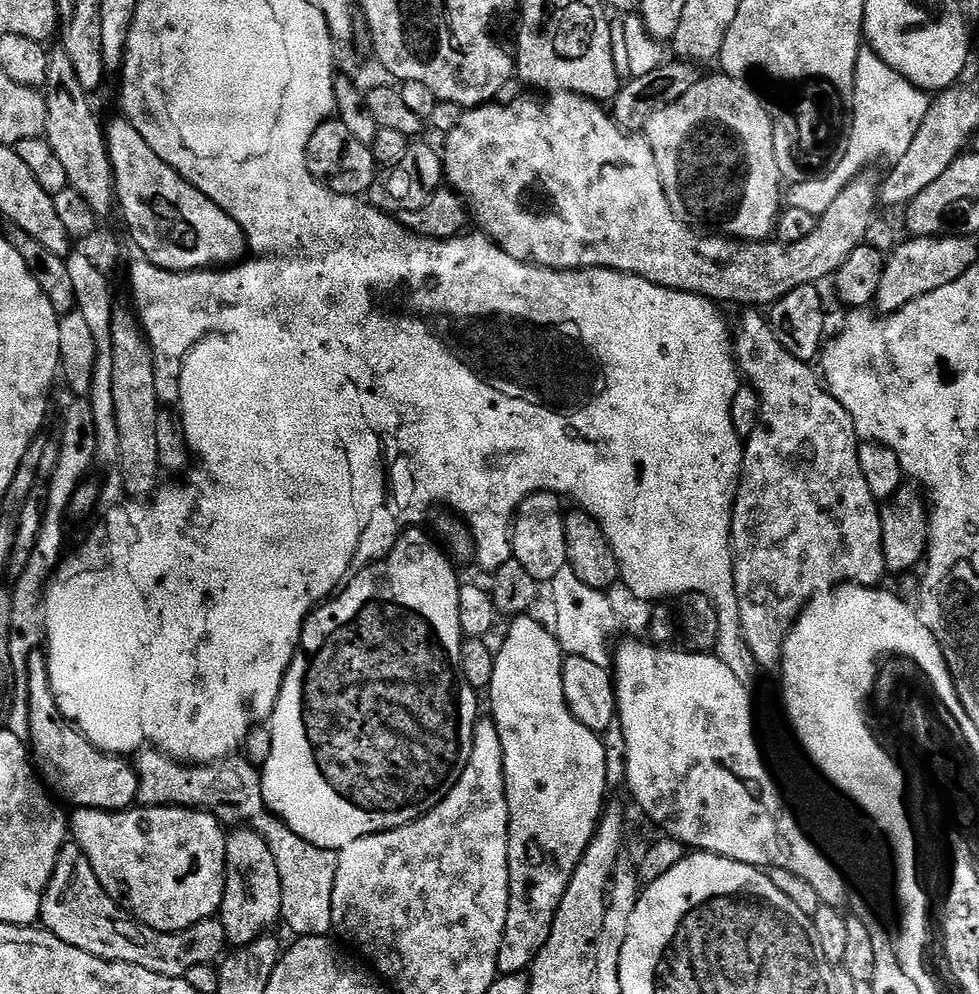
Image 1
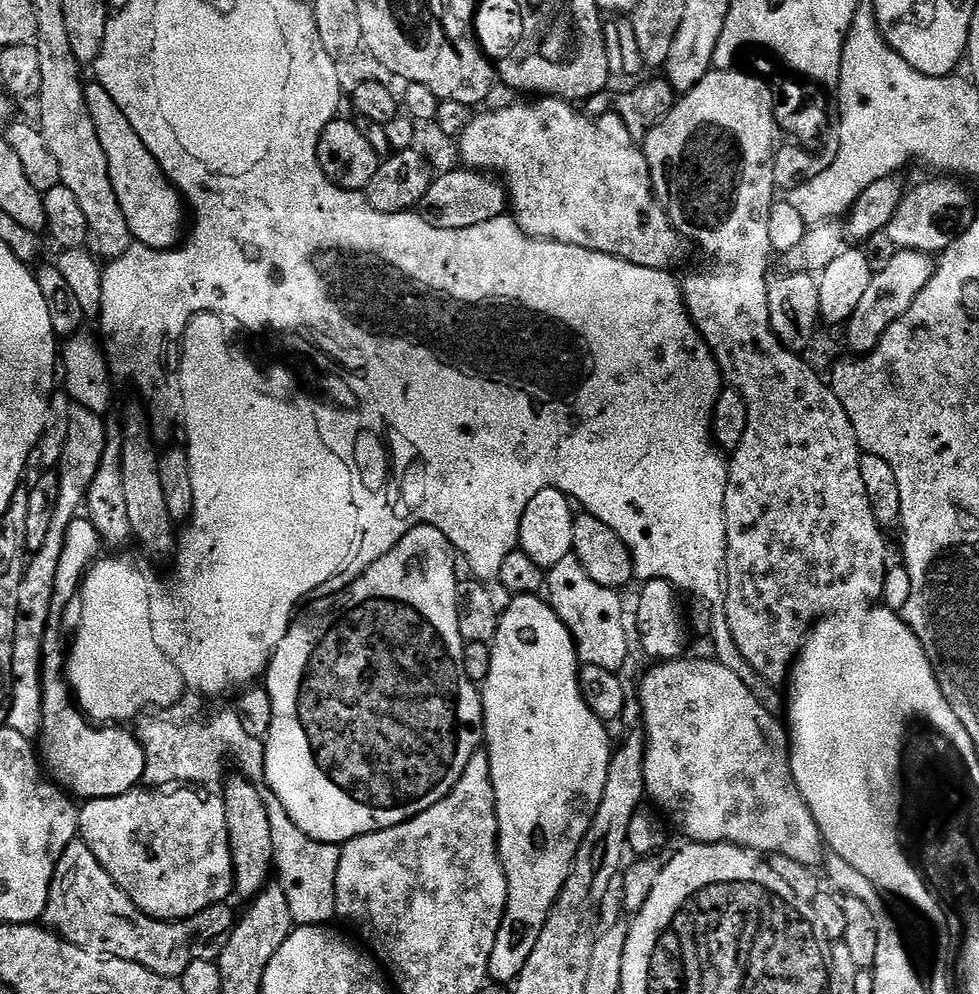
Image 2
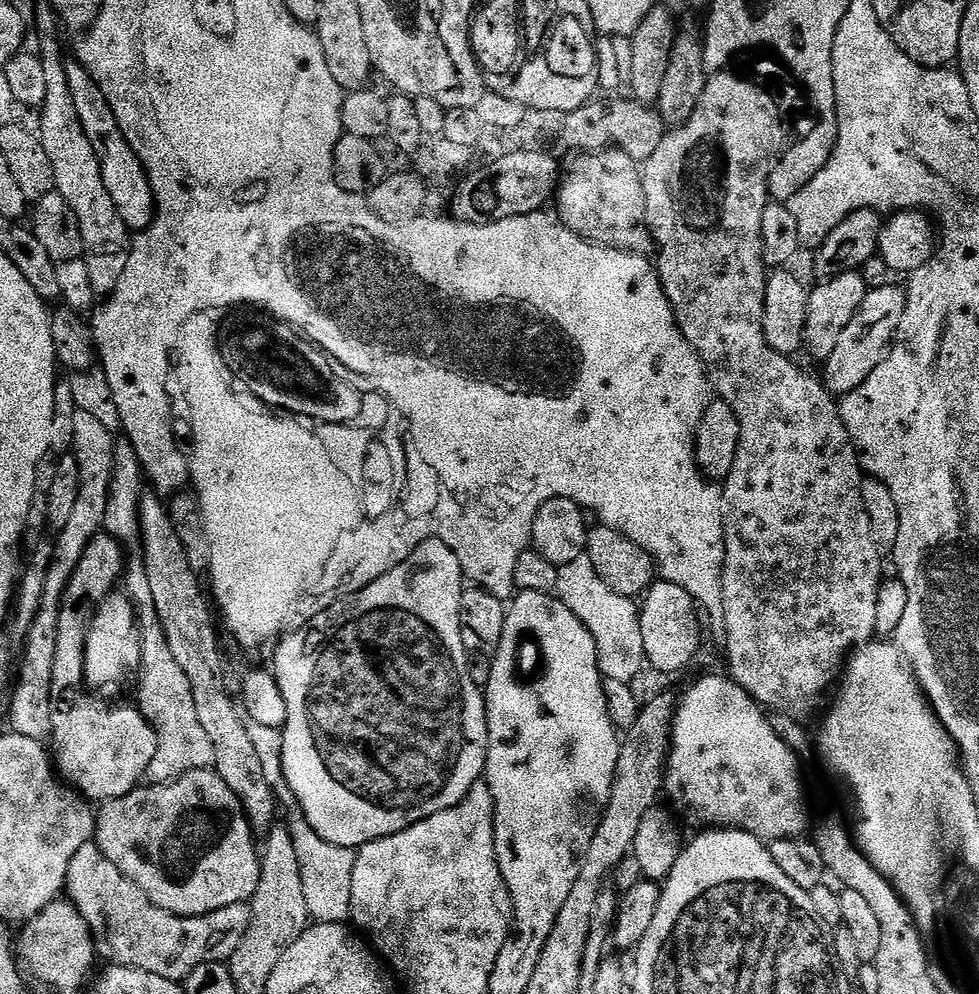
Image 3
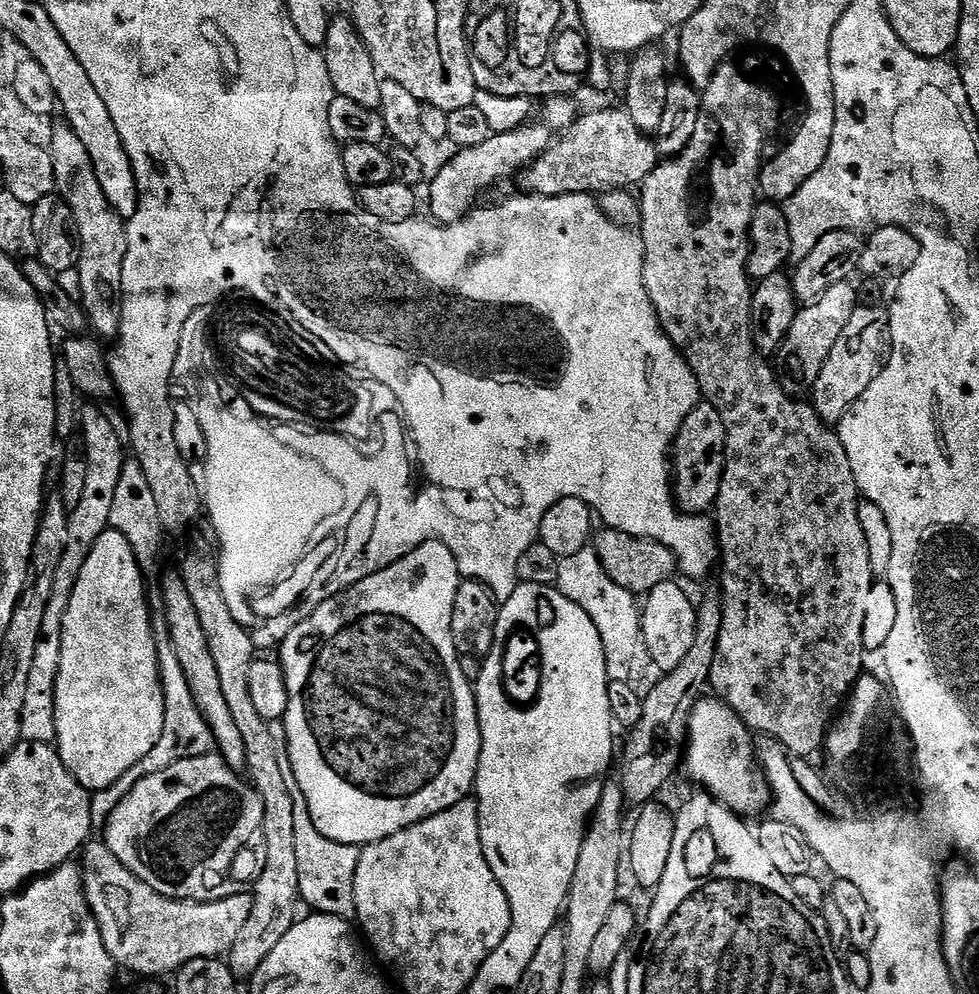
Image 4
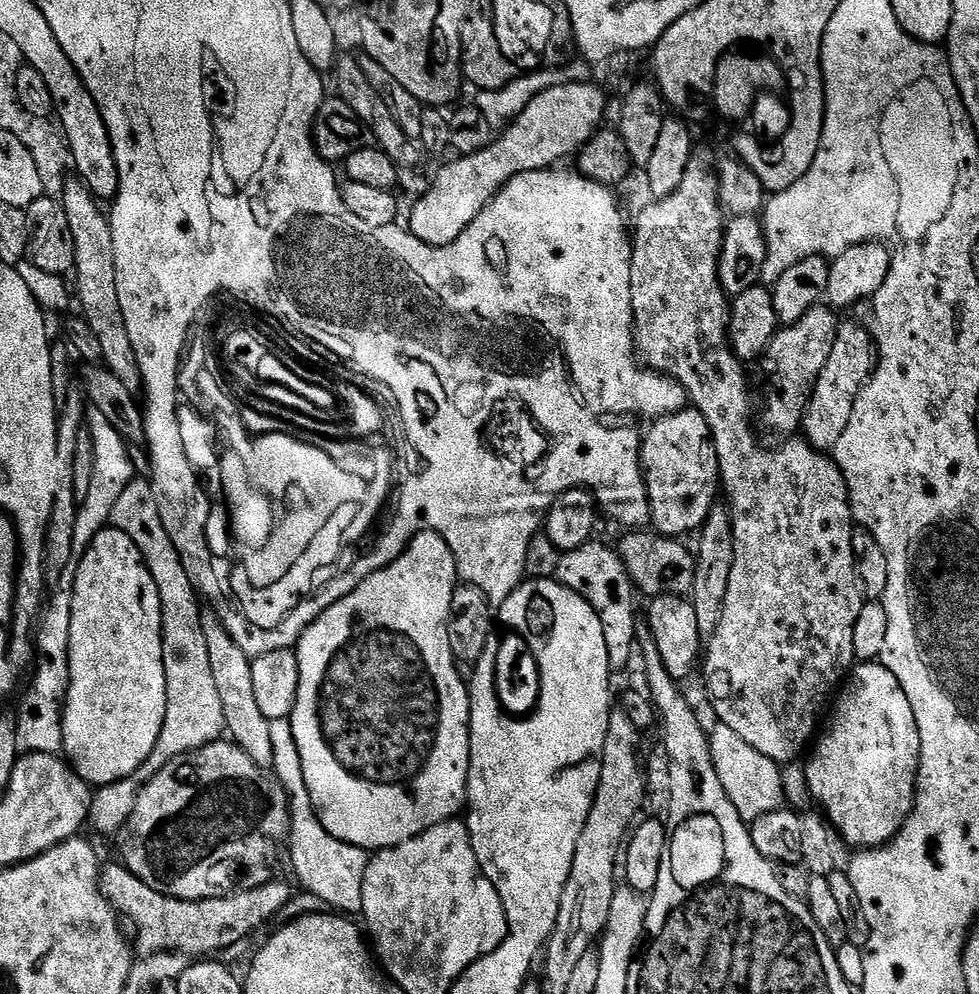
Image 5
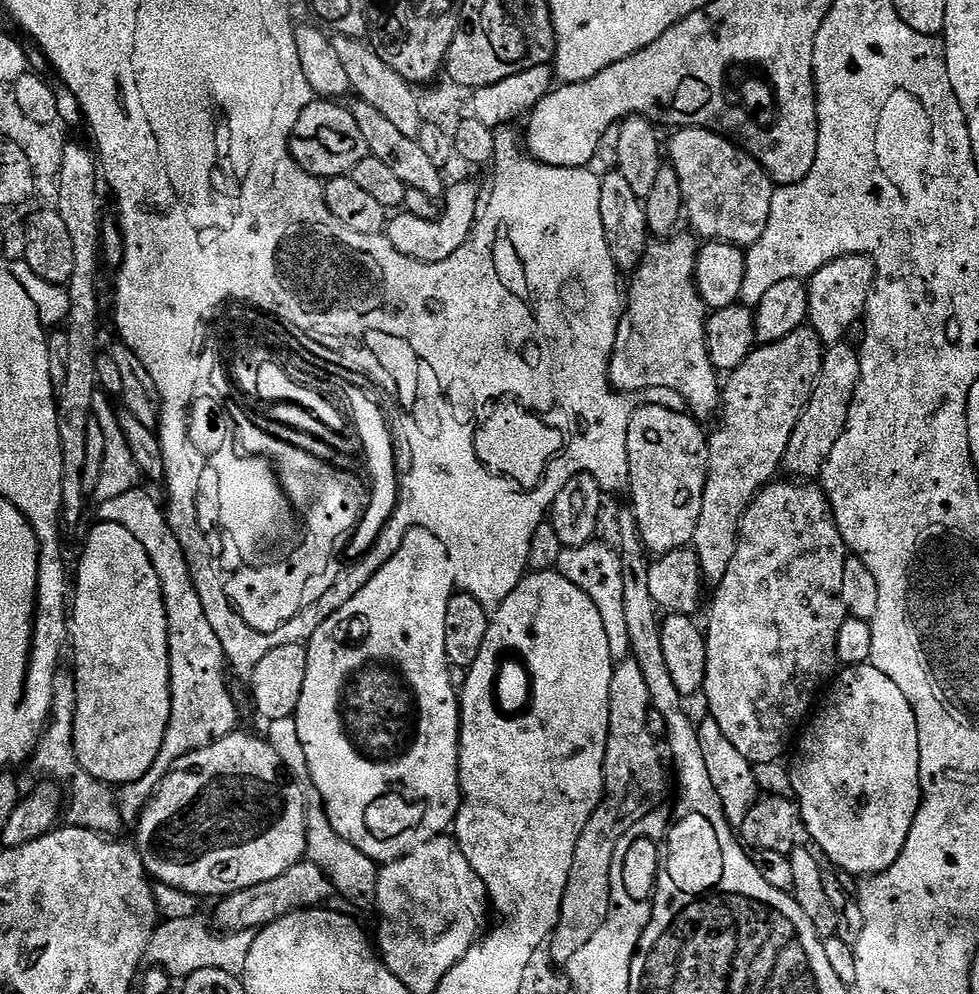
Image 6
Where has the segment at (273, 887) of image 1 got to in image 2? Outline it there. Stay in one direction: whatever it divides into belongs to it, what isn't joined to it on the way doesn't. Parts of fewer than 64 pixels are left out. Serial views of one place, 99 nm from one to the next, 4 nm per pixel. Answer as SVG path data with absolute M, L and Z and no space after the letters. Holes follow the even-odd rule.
M237 776L238 778L230 779L225 790L222 790L232 851L234 888L237 893L248 896L247 898L255 898L269 887L268 875L273 875L274 872L274 838L270 834L270 818L266 814L259 787L246 776Z

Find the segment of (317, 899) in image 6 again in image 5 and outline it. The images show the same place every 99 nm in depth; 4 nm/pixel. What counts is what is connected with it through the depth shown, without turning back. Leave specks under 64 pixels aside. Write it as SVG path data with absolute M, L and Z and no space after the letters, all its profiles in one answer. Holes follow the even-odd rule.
M105 863L100 873L100 884L104 896L111 902L113 908L125 921L132 923L136 931L134 936L134 948L141 957L153 956L159 948L161 952L183 952L189 958L208 958L212 952L223 953L233 948L236 944L244 944L251 932L256 932L267 920L272 920L292 900L292 888L284 880L273 878L268 883L257 888L237 890L231 896L219 896L213 900L179 900L173 896L167 896L154 891L146 882L142 882L123 863Z

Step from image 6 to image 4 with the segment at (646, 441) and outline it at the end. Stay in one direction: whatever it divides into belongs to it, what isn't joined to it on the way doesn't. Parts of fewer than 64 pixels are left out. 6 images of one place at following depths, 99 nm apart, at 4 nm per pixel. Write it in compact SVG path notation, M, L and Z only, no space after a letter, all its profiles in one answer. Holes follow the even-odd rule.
M707 402L694 406L678 425L676 440L670 449L672 494L679 511L689 516L699 516L715 505L722 486L725 450L726 426L722 422L722 414L718 414L718 410Z

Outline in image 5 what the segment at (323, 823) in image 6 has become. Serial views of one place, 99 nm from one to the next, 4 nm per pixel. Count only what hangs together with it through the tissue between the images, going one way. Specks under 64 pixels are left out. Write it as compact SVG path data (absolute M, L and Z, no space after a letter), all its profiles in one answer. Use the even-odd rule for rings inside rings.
M291 719L273 720L270 726L270 742L274 742L274 769L275 779L280 781L284 791L288 793L288 802L292 806L292 830L286 848L292 852L292 868L296 871L296 876L300 879L305 890L312 896L317 896L324 904L329 904L329 909L335 910L340 914L362 913L362 886L366 878L366 866L370 859L369 853L363 848L342 842L334 838L322 826L318 814L312 805L310 790L306 790L306 774L302 774L302 758L298 754L298 742L294 742L294 730L292 729Z

